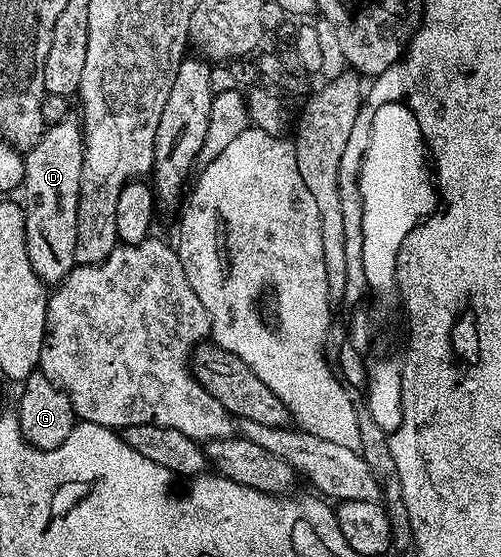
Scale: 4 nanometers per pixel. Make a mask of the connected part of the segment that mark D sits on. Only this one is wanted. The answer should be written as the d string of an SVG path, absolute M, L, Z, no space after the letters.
M67 115L60 123L47 125L42 138L24 153L24 175L20 193L26 196L26 250L32 271L47 286L57 287L75 267L76 219L80 175L84 167L82 122Z

